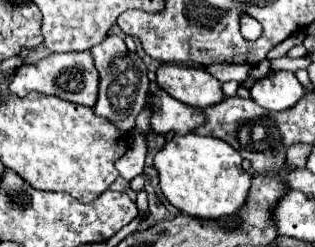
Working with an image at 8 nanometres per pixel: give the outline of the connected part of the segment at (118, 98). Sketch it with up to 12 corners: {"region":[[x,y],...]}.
{"region":[[108,34],[90,48],[94,112],[122,132],[146,104],[146,64]]}

